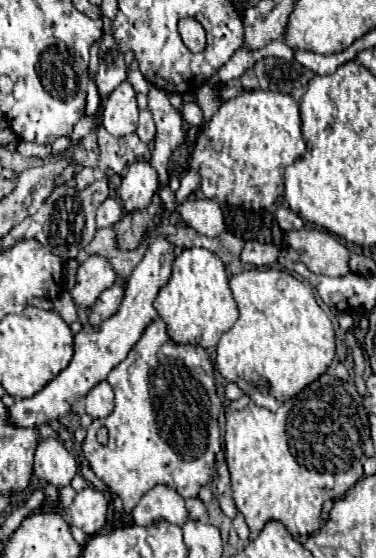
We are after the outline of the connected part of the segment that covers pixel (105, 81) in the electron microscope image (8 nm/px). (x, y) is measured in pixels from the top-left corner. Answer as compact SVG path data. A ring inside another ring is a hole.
M104 34L100 42L100 56L102 58L100 58L94 82L98 86L98 94L108 96L118 84L126 80L124 56L120 54L120 48L116 46L116 40L110 34Z

